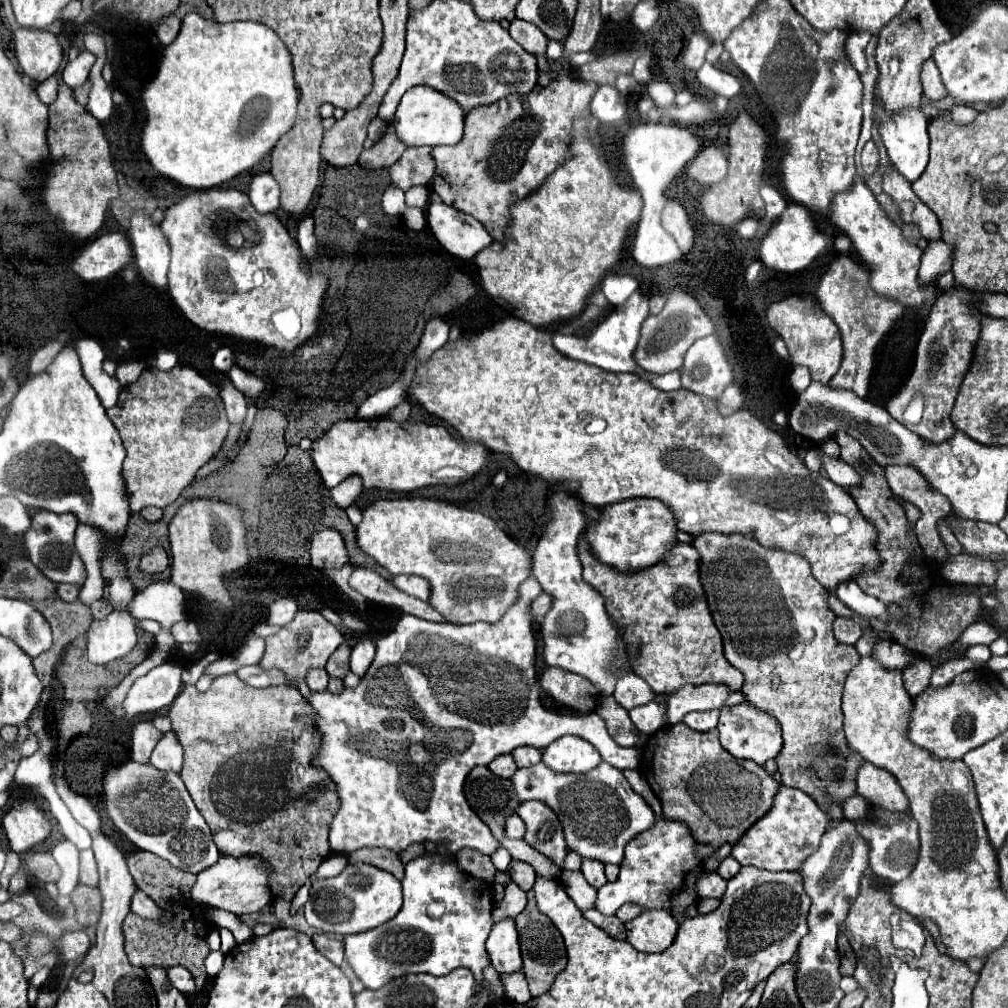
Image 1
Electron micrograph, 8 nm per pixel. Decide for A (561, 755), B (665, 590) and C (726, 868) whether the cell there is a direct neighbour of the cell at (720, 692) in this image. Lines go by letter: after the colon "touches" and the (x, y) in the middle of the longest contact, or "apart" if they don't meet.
A: apart
B: touches (701, 684)
C: apart

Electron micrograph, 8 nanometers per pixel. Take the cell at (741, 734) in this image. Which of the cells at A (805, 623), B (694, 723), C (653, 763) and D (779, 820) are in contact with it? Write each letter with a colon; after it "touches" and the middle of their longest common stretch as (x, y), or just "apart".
A: touches (776, 721)
B: touches (718, 718)
C: touches (733, 755)
D: apart

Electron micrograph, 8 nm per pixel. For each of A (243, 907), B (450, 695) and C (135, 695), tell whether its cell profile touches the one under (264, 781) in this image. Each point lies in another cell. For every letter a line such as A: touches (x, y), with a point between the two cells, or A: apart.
A: touches (240, 856)
B: touches (323, 770)
C: touches (175, 697)

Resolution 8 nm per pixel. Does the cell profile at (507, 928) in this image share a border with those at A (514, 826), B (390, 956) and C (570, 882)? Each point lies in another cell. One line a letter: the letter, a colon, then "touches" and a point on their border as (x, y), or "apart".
A: apart
B: touches (485, 945)
C: apart

